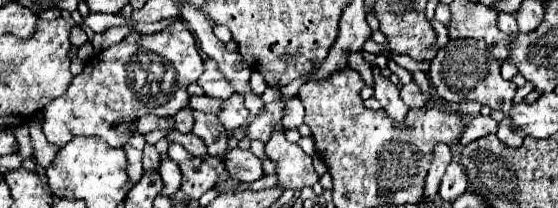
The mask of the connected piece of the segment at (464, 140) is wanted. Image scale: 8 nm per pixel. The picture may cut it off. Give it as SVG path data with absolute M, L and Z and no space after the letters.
M476 115L476 117L470 119L468 125L464 127L464 133L460 135L458 143L460 143L460 145L468 145L468 143L472 143L472 141L484 137L484 135L490 135L490 133L494 133L496 125L498 125L498 123L496 123L494 119L484 117L484 115Z

